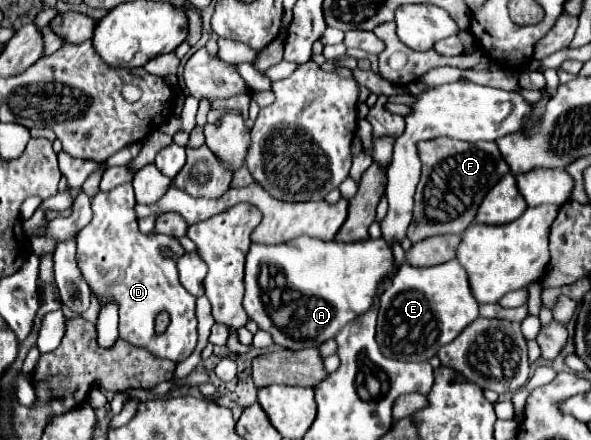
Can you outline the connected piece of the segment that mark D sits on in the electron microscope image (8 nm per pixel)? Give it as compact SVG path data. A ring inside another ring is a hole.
M123 183L107 193L97 193L91 201L93 219L79 231L77 239L77 259L83 279L89 283L91 291L97 295L99 305L115 303L119 305L119 337L139 345L149 347L153 355L183 361L197 345L197 317L195 317L195 297L179 283L177 259L185 253L181 243L164 234L143 235L137 229L135 219L135 197L131 183ZM159 245L167 245L175 257L163 259L159 255ZM167 311L171 323L161 337L155 337L153 325L157 313Z

